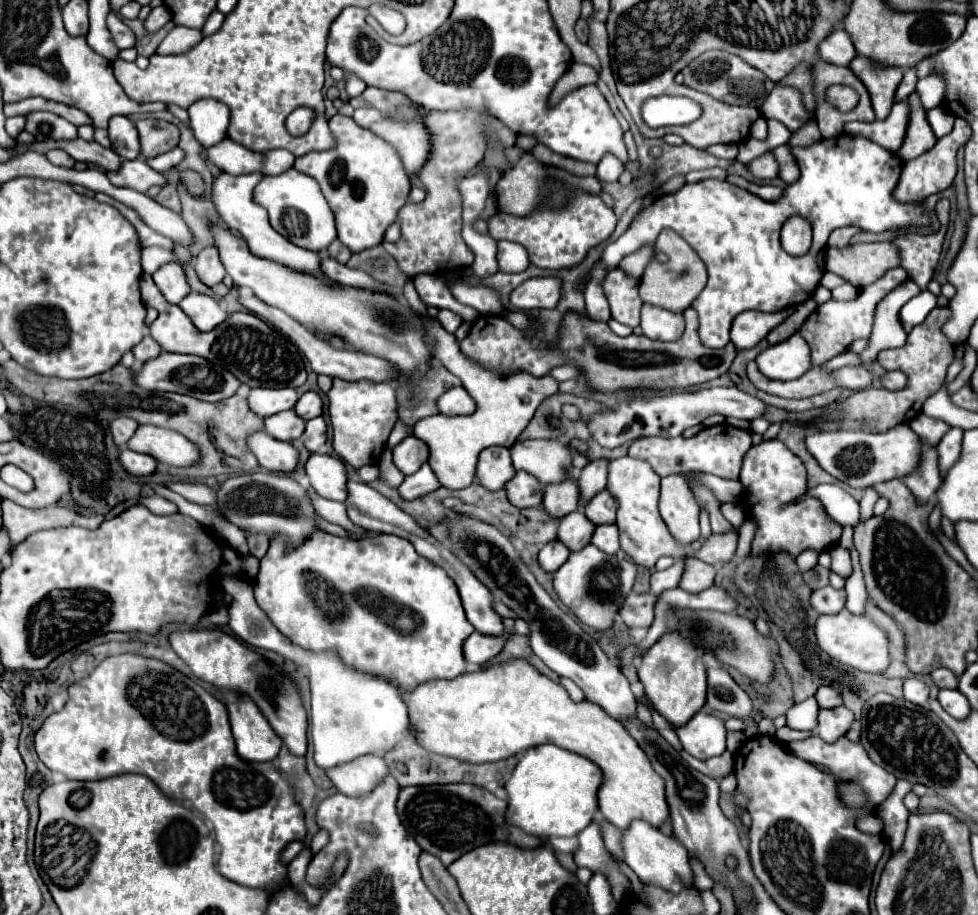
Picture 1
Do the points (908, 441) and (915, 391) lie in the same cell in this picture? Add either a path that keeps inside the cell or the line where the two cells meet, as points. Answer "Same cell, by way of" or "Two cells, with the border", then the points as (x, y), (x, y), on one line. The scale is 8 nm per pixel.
Two cells, with the border (870, 431), (875, 433), (884, 433), (885, 431), (888, 431), (889, 429), (896, 427), (897, 425), (909, 423)

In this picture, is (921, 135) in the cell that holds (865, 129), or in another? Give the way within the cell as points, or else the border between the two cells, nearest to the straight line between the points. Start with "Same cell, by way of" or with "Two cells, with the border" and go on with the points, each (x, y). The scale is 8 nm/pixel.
Two cells, with the border (896, 153), (903, 144), (906, 135), (906, 130), (908, 128), (910, 109), (907, 100)

